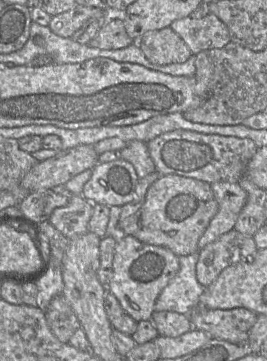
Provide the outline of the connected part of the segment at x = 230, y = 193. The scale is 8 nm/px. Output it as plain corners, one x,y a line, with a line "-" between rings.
209,183
218,202
218,212
198,241
199,251
221,235
234,229
238,216
246,203
247,193
239,183

